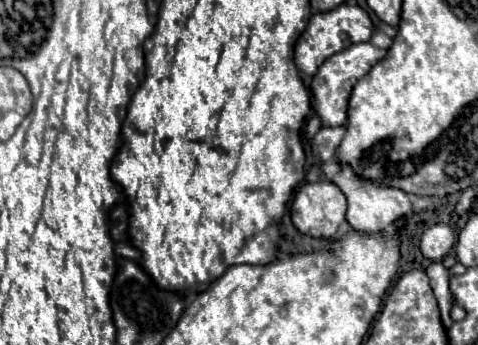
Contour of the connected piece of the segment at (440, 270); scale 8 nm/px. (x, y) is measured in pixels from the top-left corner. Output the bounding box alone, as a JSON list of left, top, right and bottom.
[427,263,455,329]

